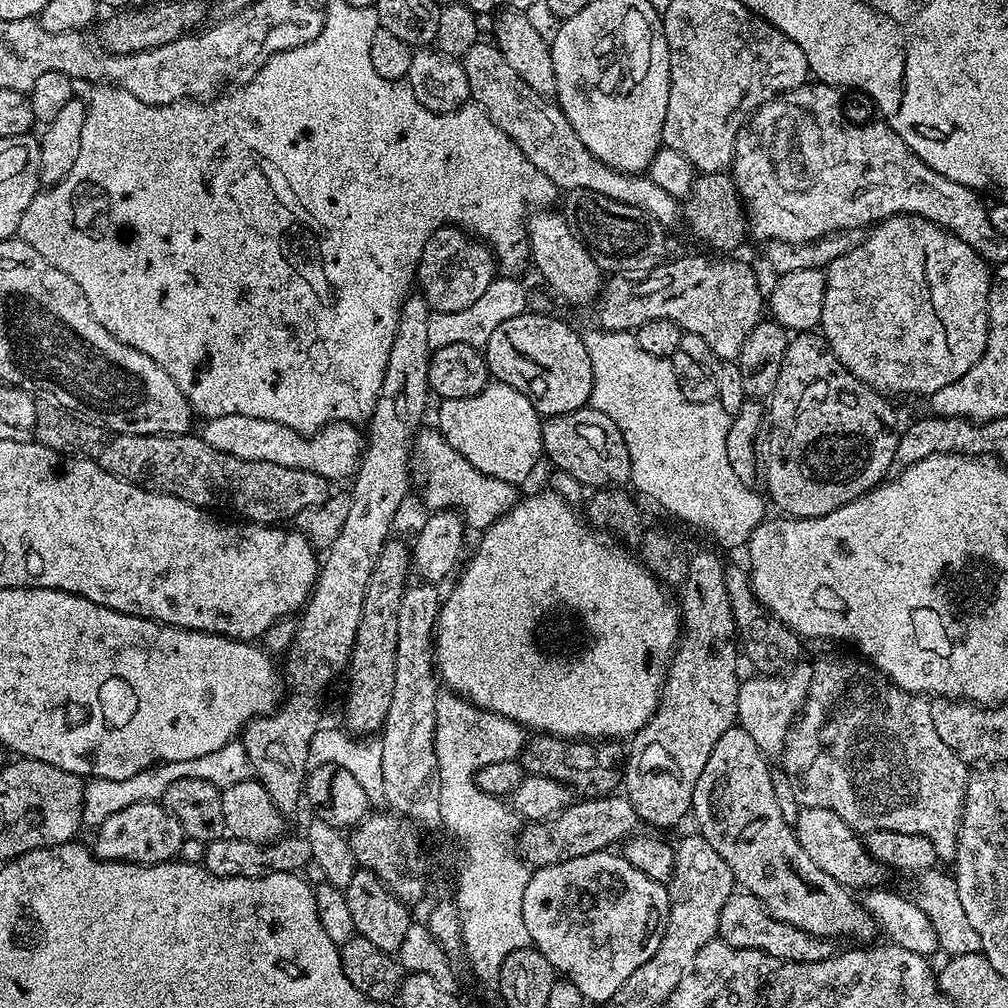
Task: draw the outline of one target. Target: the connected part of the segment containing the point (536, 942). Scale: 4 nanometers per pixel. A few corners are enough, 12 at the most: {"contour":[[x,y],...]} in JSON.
{"contour":[[612,850],[528,877],[531,947],[611,1001],[664,937],[667,887]]}

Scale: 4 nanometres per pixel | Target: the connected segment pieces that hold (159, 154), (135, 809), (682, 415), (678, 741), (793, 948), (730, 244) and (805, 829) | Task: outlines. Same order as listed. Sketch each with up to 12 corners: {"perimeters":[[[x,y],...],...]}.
{"perimeters":[[[326,26],[93,87],[19,239],[201,417],[367,421],[424,244],[555,186]],[[154,800],[134,802],[95,829],[97,858],[175,861],[185,838]],[[632,332],[582,334],[590,404],[631,487],[743,549],[766,500],[730,470],[730,417],[688,402]],[[721,553],[687,557],[682,635],[623,795],[641,821],[691,813],[737,723],[738,637]],[[743,890],[718,914],[718,936],[779,960],[822,962],[831,939],[774,918]],[[727,171],[697,175],[682,224],[716,254],[748,232],[740,192]],[[800,808],[802,850],[849,890],[885,883],[884,865],[838,814]]]}

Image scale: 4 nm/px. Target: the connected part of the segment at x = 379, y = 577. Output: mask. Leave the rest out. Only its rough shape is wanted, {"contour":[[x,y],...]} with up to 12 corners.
{"contour":[[390,538],[370,570],[344,724],[379,733],[394,694],[410,548]]}

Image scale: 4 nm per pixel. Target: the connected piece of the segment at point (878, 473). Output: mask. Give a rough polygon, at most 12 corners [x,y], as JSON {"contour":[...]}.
{"contour":[[820,334],[788,341],[763,483],[788,518],[889,475],[896,416]]}

